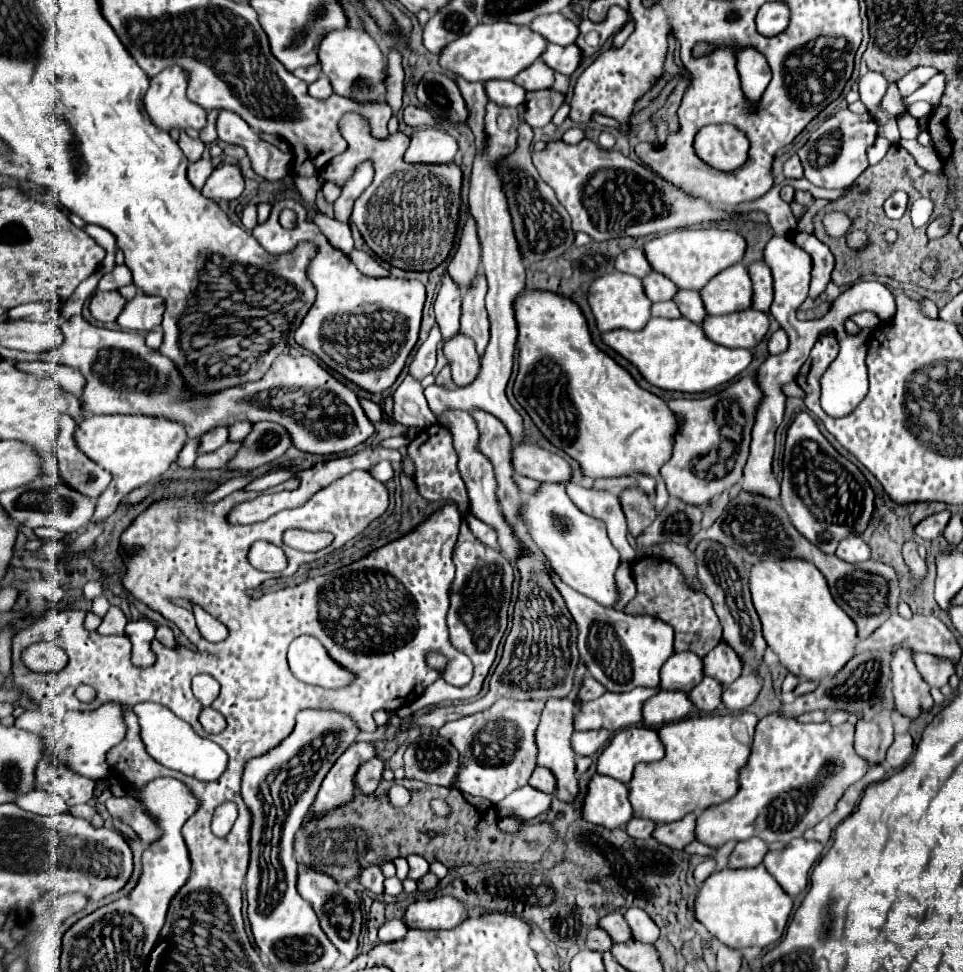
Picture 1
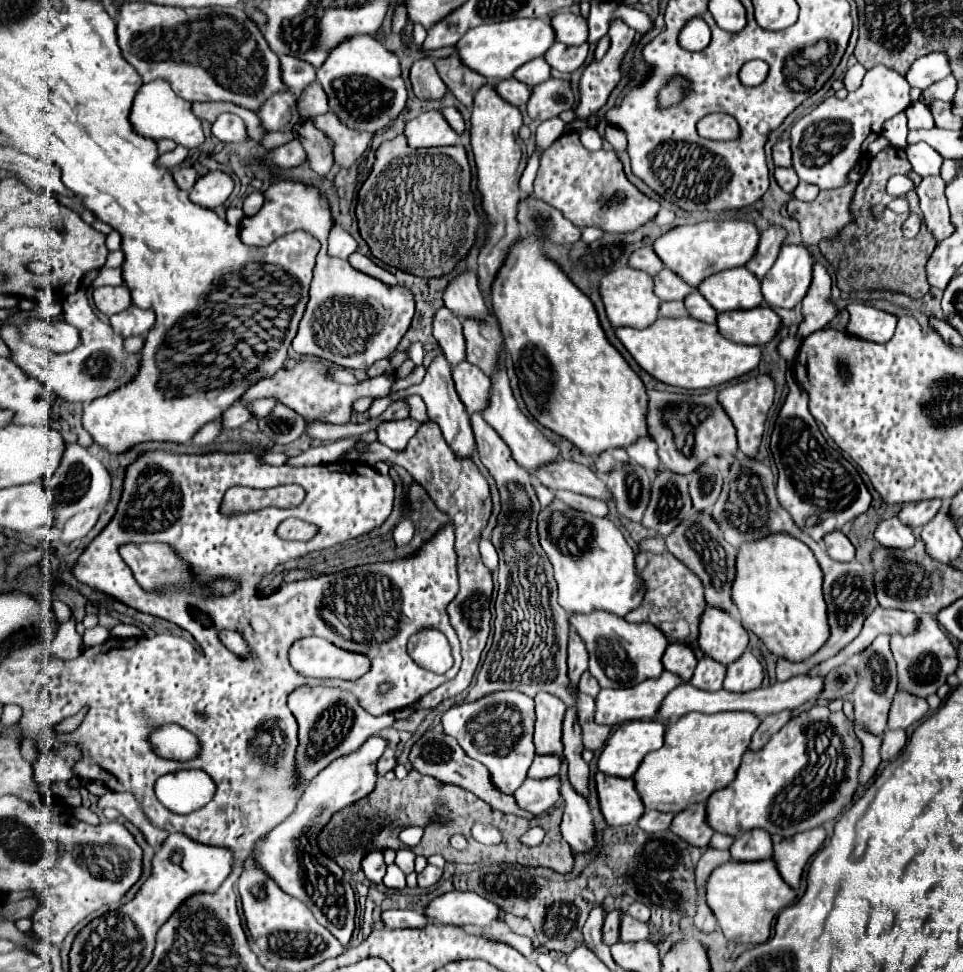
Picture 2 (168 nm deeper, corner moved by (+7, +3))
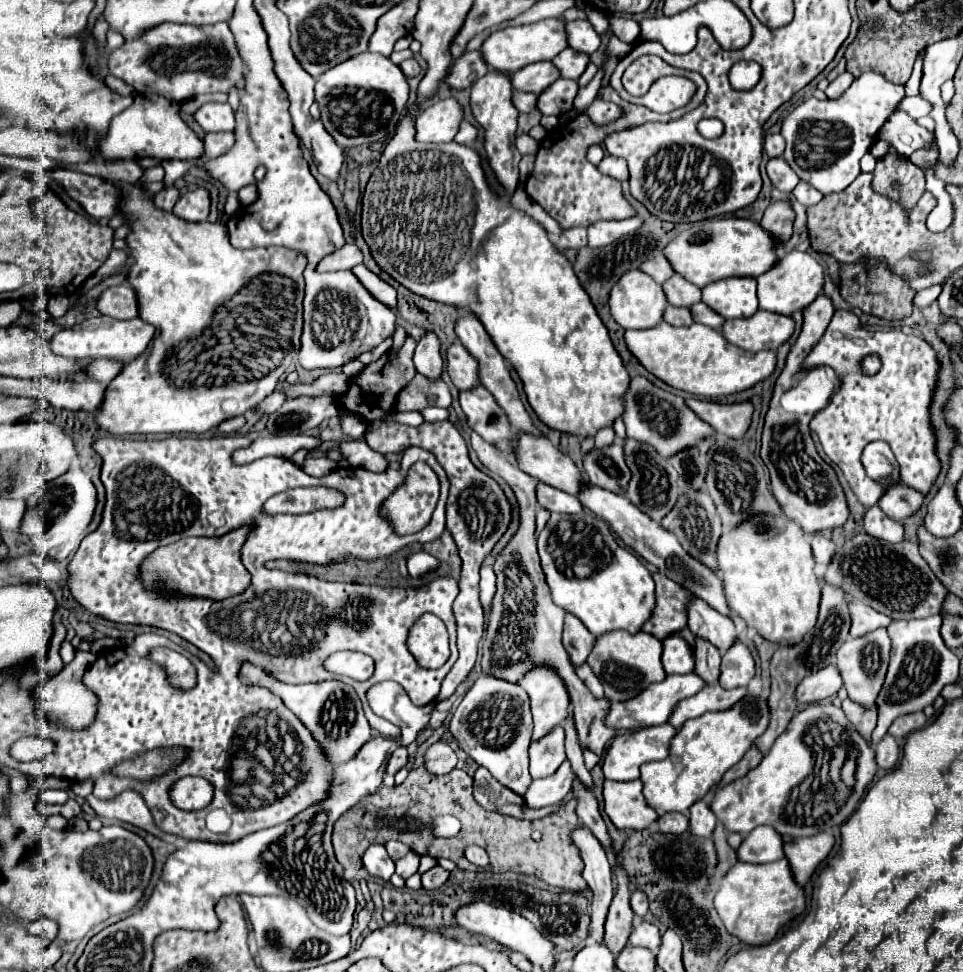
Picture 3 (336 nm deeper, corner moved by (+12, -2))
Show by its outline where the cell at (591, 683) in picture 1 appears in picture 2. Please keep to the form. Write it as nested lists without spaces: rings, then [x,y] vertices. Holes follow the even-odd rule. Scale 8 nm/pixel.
[[[585,671],[583,677],[581,677],[581,683],[579,683],[579,691],[585,693],[585,695],[591,695],[591,697],[597,697],[599,689],[601,689],[601,687],[599,687],[597,679],[595,679],[589,671]]]

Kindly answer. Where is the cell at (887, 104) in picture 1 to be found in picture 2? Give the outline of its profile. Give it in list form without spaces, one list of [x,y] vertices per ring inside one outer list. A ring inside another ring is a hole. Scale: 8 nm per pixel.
[[[885,65],[869,69],[863,85],[849,93],[847,99],[829,97],[791,127],[793,169],[799,179],[817,185],[819,189],[843,187],[847,183],[849,169],[865,155],[869,139],[881,135],[883,123],[905,111],[909,105],[909,85],[901,73]]]

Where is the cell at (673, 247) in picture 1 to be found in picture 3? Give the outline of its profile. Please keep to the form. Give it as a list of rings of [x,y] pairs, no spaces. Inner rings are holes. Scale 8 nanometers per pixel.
[[[714,218],[714,220],[702,220],[702,222],[694,224],[692,230],[686,230],[686,232],[678,234],[664,248],[664,256],[672,262],[674,270],[680,276],[684,276],[688,282],[704,288],[710,282],[716,282],[716,280],[722,280],[722,278],[730,278],[730,276],[758,278],[760,274],[768,272],[778,262],[778,242],[774,242],[772,234],[768,234],[768,230],[764,230],[754,220],[748,220],[748,218]]]

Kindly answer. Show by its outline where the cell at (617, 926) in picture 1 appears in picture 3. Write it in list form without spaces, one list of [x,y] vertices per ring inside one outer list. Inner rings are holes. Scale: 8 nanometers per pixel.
[[[636,920],[632,936],[630,936],[630,944],[642,946],[642,948],[648,948],[648,950],[656,950],[660,946],[660,932],[654,924]]]

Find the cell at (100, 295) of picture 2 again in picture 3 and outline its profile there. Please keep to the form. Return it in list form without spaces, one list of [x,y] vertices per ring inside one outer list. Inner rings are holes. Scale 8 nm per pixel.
[[[130,284],[112,286],[102,292],[102,296],[96,302],[96,308],[100,314],[118,318],[118,320],[132,320],[138,316],[138,300],[136,292]]]

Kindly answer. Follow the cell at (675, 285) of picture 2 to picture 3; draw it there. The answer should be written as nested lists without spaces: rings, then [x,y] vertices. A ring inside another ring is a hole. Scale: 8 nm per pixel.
[[[676,274],[668,282],[664,282],[662,288],[672,306],[690,308],[692,304],[700,302],[700,298],[702,298],[702,290],[698,286],[692,286],[692,282],[686,282],[684,278],[680,278],[680,274]]]

